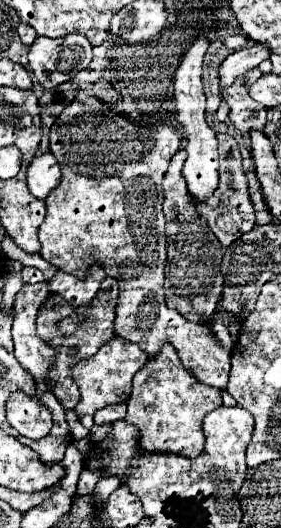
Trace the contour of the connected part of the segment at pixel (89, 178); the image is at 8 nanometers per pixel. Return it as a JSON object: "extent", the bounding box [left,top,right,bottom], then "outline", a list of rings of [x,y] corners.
{"extent":[39,93,231,389],"outline":[[[77,93],[77,99],[73,103],[69,103],[63,113],[59,115],[59,119],[55,121],[55,125],[51,127],[51,143],[49,143],[49,149],[51,153],[55,155],[57,163],[61,165],[61,183],[59,187],[55,189],[55,193],[51,193],[51,197],[47,197],[47,217],[45,221],[41,223],[39,227],[39,243],[41,243],[41,251],[39,255],[49,261],[51,265],[55,265],[57,269],[65,271],[65,273],[71,273],[71,275],[85,275],[85,271],[93,265],[101,265],[105,275],[111,275],[119,281],[119,299],[117,299],[117,317],[115,317],[115,333],[131,343],[137,343],[145,353],[149,353],[151,357],[155,357],[161,347],[165,343],[171,343],[175,347],[175,351],[179,353],[181,361],[183,361],[183,367],[195,375],[197,381],[201,381],[203,385],[211,385],[211,387],[219,387],[219,389],[225,389],[227,385],[227,377],[229,377],[229,359],[231,359],[231,351],[225,349],[221,345],[221,341],[213,335],[213,331],[203,325],[203,323],[193,323],[189,319],[185,319],[183,315],[179,315],[175,309],[169,309],[167,303],[165,303],[165,295],[159,293],[163,289],[163,269],[165,269],[165,247],[167,247],[167,241],[165,241],[165,215],[161,211],[161,205],[163,205],[163,189],[161,189],[161,181],[163,181],[163,175],[167,173],[167,165],[171,161],[171,157],[179,151],[179,131],[173,127],[173,125],[167,125],[165,121],[155,121],[155,123],[149,123],[149,119],[139,119],[139,123],[119,115],[119,113],[113,113],[105,103],[101,103],[99,99],[95,97],[89,97],[85,93]]]}

